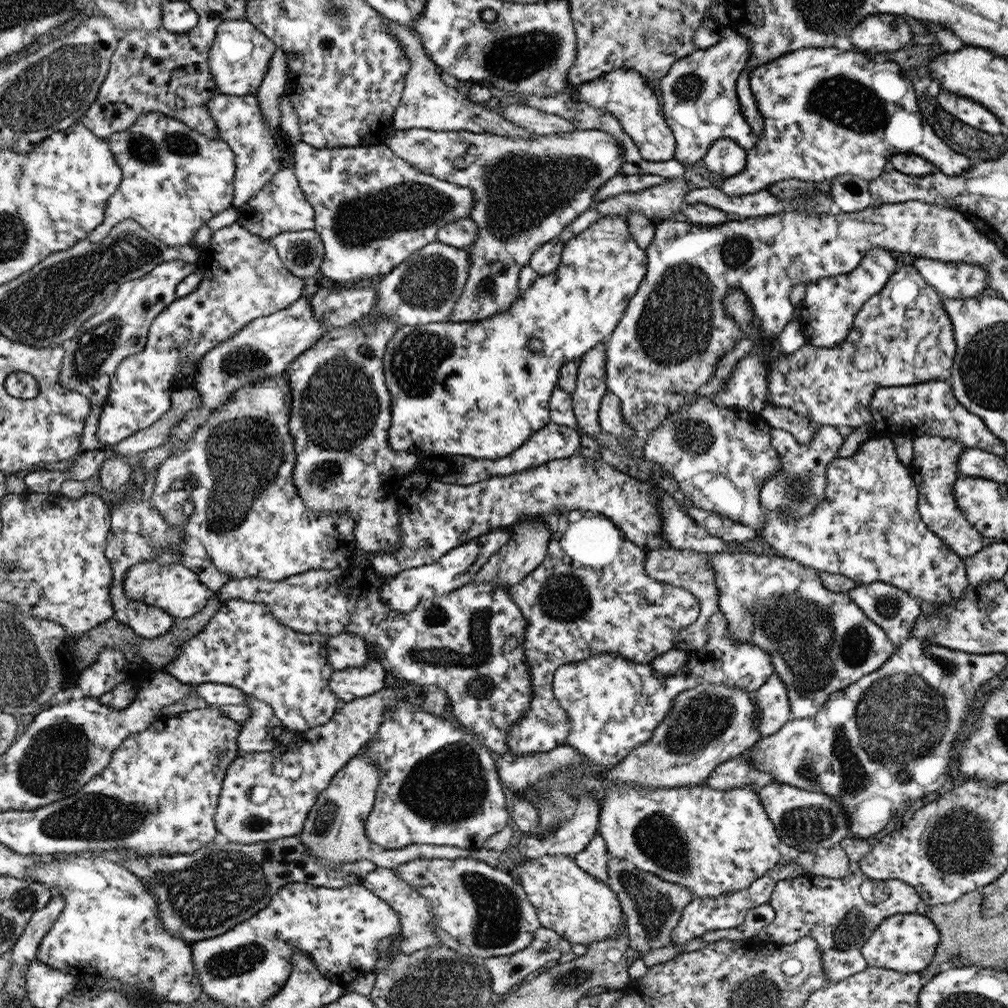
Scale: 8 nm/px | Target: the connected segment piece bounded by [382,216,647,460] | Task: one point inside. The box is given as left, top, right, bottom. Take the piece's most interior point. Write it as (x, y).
(475, 388)

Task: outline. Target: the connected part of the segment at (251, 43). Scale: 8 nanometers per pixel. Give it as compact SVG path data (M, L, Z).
M246 18L224 23L224 28L220 28L220 40L216 40L216 52L212 52L212 68L216 68L216 76L220 76L220 84L216 82L216 85L227 95L256 95L276 50L276 43Z

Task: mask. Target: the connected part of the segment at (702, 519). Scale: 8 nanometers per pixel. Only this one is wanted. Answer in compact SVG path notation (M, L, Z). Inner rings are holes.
M681 500L682 509L703 527L712 536L721 538L724 542L742 544L743 542L750 542L756 540L760 534L752 526L744 525L736 521L732 521L722 514L717 514L714 511L707 511L700 509L692 504Z

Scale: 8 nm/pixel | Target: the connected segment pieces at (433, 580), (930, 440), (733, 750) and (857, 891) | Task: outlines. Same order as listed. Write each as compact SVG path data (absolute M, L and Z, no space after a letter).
M507 529L492 531L468 540L466 544L452 548L438 562L399 572L398 575L391 578L388 584L384 584L380 588L380 599L392 611L408 613L416 608L416 605L422 600L451 593L452 590L463 587L472 581L472 578L478 574L478 570L488 562L488 558L496 554L509 538L510 533Z
M938 436L917 437L913 440L914 458L906 466L920 494L918 512L924 524L962 559L976 554L984 546L984 537L966 520L953 496L954 483L961 474L958 470L958 455L966 447L962 442Z
M702 683L698 687L682 691L674 697L674 705L670 707L668 715L654 729L652 737L643 745L637 746L620 764L612 770L604 772L603 783L608 787L610 783L626 783L628 787L692 787L703 786L710 778L710 772L720 764L736 758L748 751L764 736L758 729L758 707L754 703L753 693L734 687L734 685Z
M847 837L839 842L838 847L842 848L850 859L849 874L845 878L836 879L805 875L799 878L780 880L768 902L770 907L774 908L775 919L764 928L768 932L768 936L777 944L794 943L803 936L812 936L816 939L819 949L822 951L824 975L829 983L847 980L850 976L864 971L869 966L868 961L862 955L862 946L882 920L896 914L922 914L924 916L928 908L918 896L916 889L910 884L900 880L874 880L862 872L860 861L874 848L867 842L867 839Z

